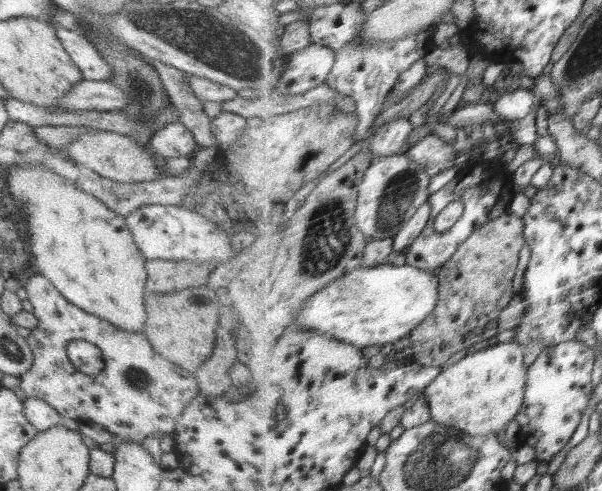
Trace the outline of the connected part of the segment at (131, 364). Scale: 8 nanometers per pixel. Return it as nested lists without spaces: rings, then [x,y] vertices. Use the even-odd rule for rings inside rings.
[[[36,272],[27,274],[25,288],[29,297],[27,300],[33,305],[33,315],[39,324],[26,339],[32,350],[33,363],[31,368],[19,377],[21,390],[26,398],[41,399],[50,404],[63,418],[73,418],[76,421],[100,424],[107,432],[115,435],[121,441],[143,442],[153,434],[173,434],[175,421],[183,412],[190,400],[199,394],[199,386],[193,374],[181,369],[178,365],[160,356],[151,347],[147,337],[142,332],[125,332],[115,326],[99,319],[97,316],[87,314],[75,304],[65,300],[53,283]],[[75,340],[85,340],[99,348],[105,358],[105,368],[97,376],[87,376],[77,372],[71,365],[67,354],[67,345]]]

